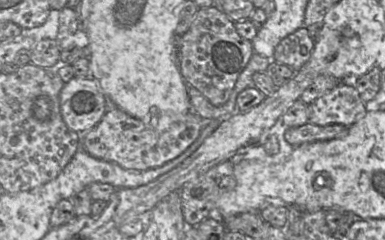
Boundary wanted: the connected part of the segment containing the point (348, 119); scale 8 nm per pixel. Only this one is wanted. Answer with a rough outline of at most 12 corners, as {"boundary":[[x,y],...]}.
{"boundary":[[353,81],[307,106],[308,122],[350,127],[366,113]]}

